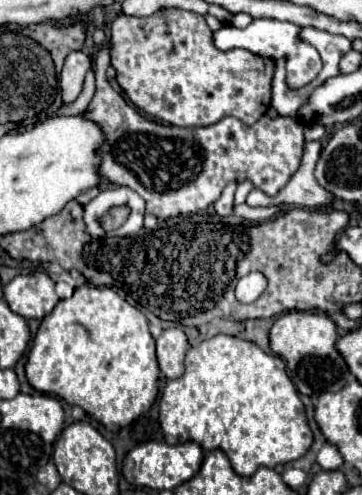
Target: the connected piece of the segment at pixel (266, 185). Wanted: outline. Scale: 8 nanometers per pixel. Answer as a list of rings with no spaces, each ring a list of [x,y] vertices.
[[[103,47],[95,59],[95,77],[97,77],[97,93],[93,101],[89,103],[85,117],[97,121],[105,131],[105,145],[101,147],[101,177],[109,179],[115,185],[129,187],[137,191],[145,203],[149,215],[155,215],[157,219],[169,219],[177,215],[195,215],[199,211],[205,211],[209,205],[213,205],[227,183],[243,183],[251,181],[255,189],[261,189],[265,195],[277,195],[291,175],[299,169],[301,157],[303,157],[303,125],[295,117],[271,117],[263,115],[255,125],[245,125],[243,121],[235,117],[223,117],[219,123],[207,125],[207,127],[175,127],[175,125],[163,125],[145,119],[133,105],[129,105],[121,93],[117,93],[107,77],[105,71],[109,67],[109,49]]]

